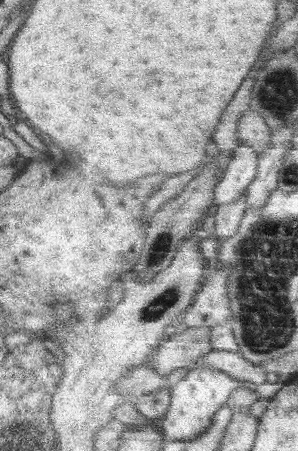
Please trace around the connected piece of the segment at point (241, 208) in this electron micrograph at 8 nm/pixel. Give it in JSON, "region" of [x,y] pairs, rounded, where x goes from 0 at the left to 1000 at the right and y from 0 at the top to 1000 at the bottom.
{"region":[[[826,426],[792,448],[752,457],[725,457],[718,463],[725,483],[725,510],[715,523],[735,534],[735,548],[779,523],[792,523],[812,503],[812,490],[832,470],[832,439]]]}

